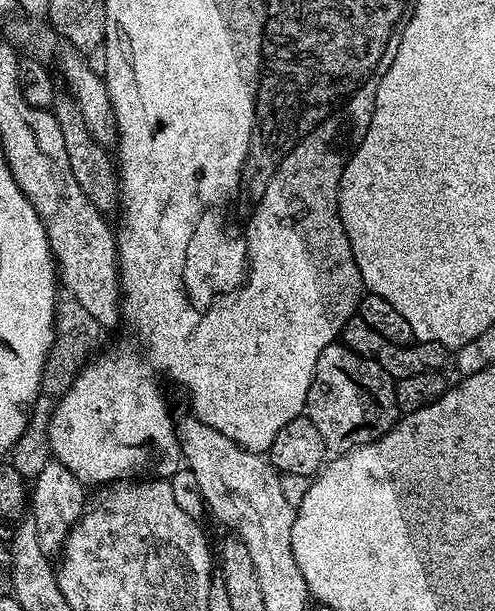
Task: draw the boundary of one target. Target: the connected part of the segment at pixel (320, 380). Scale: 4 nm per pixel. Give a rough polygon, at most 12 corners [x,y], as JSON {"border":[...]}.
{"border":[[341,341],[317,357],[305,415],[346,455],[399,422],[395,380]]}

